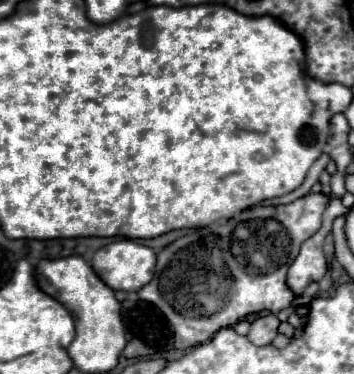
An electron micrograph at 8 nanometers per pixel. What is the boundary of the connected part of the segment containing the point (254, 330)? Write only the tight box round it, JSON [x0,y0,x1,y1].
[248,314,280,346]

